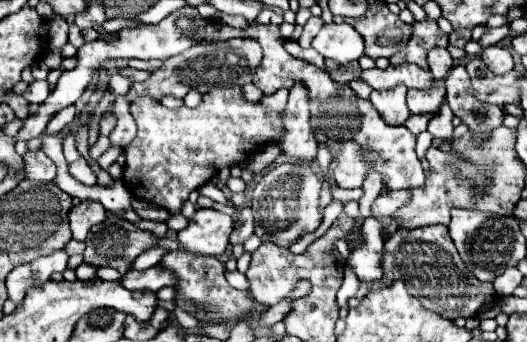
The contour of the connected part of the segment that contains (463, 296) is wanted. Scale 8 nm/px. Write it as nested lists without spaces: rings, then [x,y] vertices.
[[[445,225],[397,229],[393,235],[389,235],[385,239],[381,269],[383,269],[383,277],[379,281],[373,281],[373,283],[361,281],[357,295],[348,300],[350,308],[358,307],[361,297],[365,297],[369,291],[375,291],[377,287],[387,287],[389,283],[393,283],[393,279],[405,281],[409,293],[413,297],[417,297],[423,307],[427,307],[443,317],[449,317],[449,319],[453,319],[457,315],[469,317],[495,299],[493,283],[479,281],[465,267]]]

